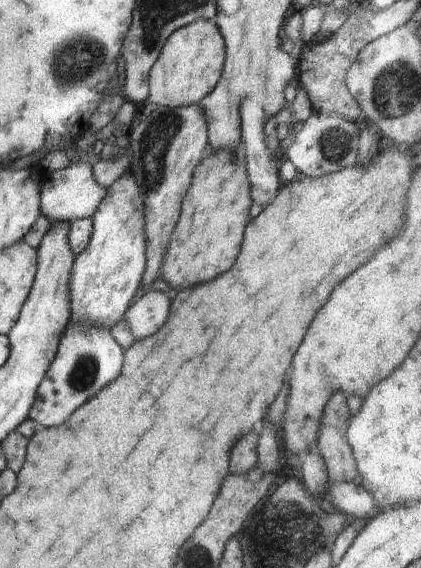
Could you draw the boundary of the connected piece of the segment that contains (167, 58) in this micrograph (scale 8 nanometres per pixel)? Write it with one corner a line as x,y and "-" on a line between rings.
198,20
178,28
165,41
150,69
148,101
170,107
188,107
200,102
220,81
225,57
225,41
217,24

